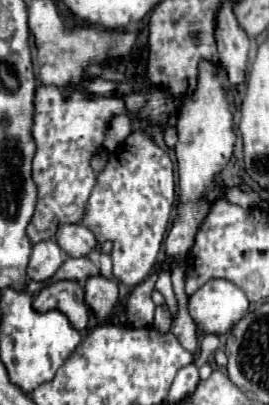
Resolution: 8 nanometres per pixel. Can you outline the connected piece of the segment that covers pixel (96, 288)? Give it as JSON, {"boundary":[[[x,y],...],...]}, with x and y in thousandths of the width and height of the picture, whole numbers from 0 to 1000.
{"boundary":[[[338,684],[338,694],[316,699],[316,743],[361,778],[361,788],[390,788],[413,763],[428,758],[442,733],[435,694],[390,689],[390,684]]]}

